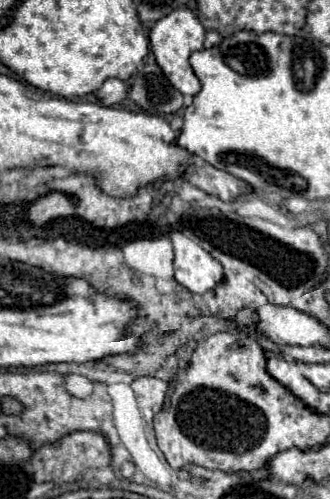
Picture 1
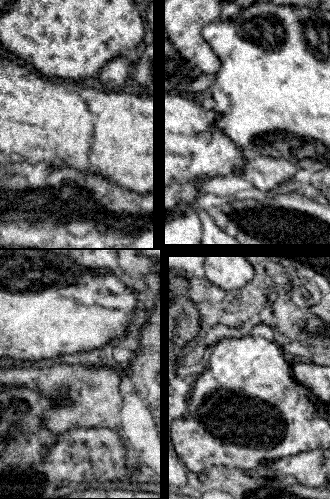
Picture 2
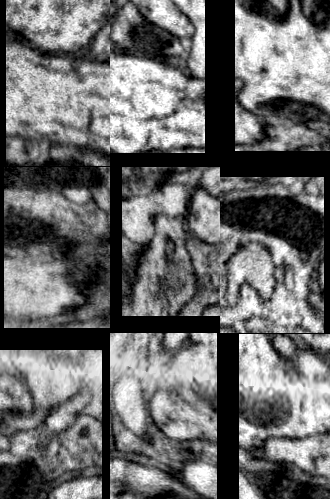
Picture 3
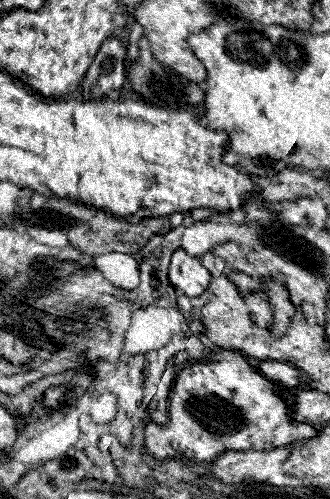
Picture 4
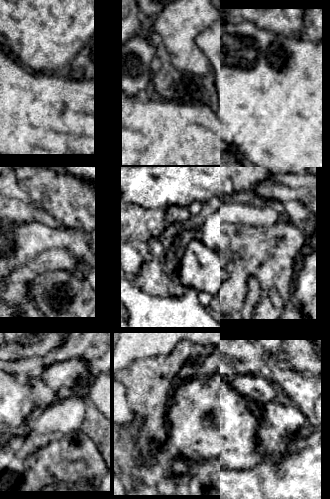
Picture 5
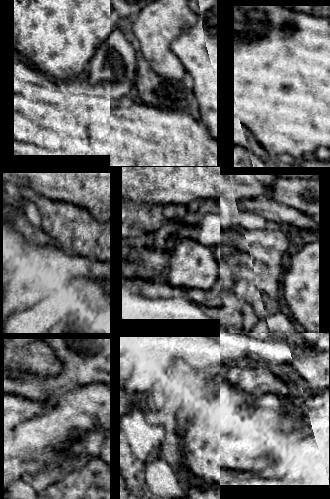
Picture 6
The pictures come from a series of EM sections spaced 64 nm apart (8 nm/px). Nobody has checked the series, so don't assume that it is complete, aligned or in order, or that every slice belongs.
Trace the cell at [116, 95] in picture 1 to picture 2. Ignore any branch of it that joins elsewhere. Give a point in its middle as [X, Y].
[116, 72]

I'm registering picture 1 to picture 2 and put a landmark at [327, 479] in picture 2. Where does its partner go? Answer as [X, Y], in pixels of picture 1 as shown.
[304, 479]

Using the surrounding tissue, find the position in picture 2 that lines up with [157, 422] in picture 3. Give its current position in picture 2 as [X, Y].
[179, 457]

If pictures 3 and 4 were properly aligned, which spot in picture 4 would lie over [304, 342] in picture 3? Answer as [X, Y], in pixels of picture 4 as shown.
[301, 369]

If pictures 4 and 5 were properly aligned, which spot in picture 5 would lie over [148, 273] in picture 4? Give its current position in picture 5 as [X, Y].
[158, 266]

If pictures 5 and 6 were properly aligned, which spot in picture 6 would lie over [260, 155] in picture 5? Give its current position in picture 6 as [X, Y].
[272, 131]

